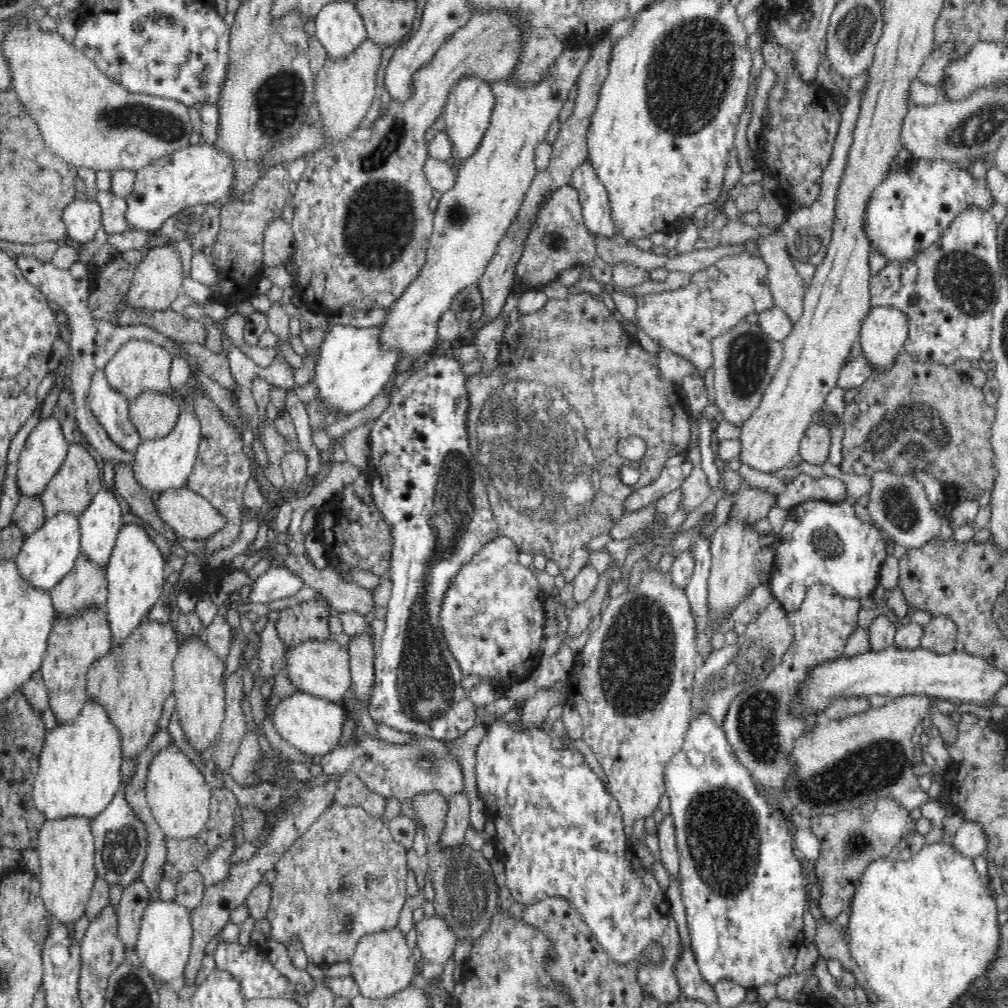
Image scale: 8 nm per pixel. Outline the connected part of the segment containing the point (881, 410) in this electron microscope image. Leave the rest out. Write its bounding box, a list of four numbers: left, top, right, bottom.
[840,350,997,498]

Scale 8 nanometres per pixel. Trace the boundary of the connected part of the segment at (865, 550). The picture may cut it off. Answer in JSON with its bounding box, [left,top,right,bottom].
[768,501,887,613]

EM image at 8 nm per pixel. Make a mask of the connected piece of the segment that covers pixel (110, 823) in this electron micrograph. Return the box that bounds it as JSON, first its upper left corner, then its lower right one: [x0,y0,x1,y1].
[91,791,149,889]

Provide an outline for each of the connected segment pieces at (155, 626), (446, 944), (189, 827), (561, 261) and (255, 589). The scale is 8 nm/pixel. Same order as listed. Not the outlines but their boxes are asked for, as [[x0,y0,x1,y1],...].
[[87,616,180,760],[416,917,459,964],[146,744,211,841],[511,184,599,292],[249,566,304,604]]

